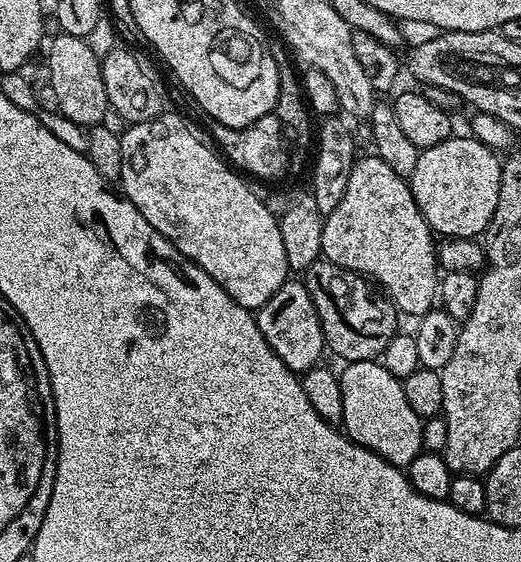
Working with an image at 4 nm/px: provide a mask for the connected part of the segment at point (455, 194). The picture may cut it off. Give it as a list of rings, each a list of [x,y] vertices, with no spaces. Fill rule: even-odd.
[[[451,136],[416,155],[411,185],[430,230],[445,238],[476,239],[488,231],[495,214],[502,159],[472,136],[457,137]]]

